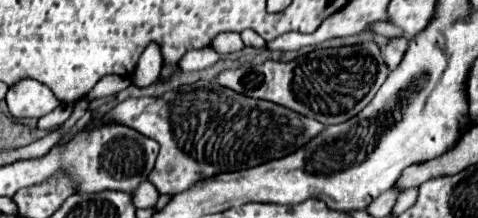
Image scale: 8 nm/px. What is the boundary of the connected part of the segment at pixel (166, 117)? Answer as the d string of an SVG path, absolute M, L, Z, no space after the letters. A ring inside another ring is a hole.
M204 82L182 86L162 98L128 98L100 120L92 120L84 130L100 124L122 124L156 140L160 146L155 166L148 176L161 195L176 195L208 176L260 166L284 158L306 146L324 124L296 114L284 106L240 96L220 84Z

